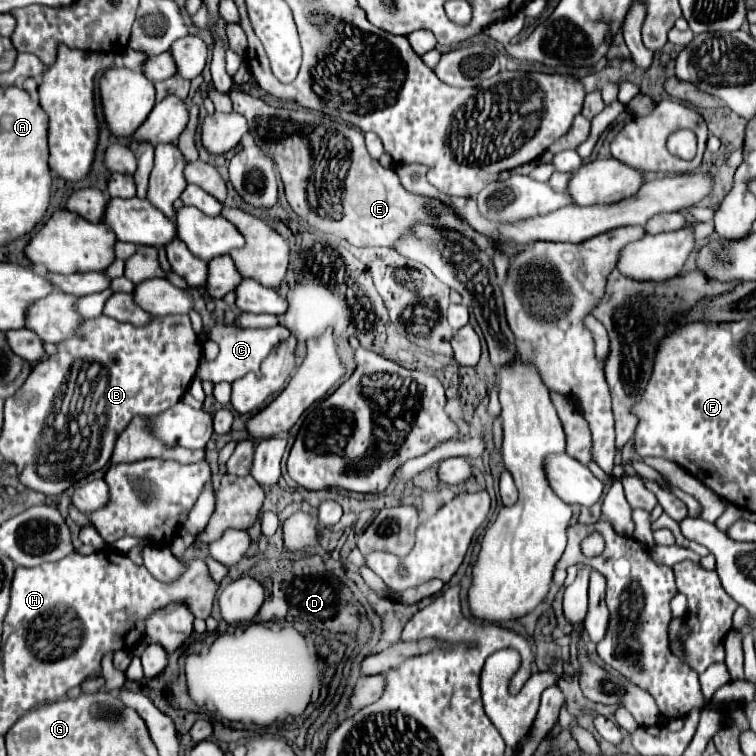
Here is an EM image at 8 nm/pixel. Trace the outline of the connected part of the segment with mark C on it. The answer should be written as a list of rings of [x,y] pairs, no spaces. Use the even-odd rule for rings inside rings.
[[[214,323],[208,329],[208,339],[214,341],[220,347],[220,353],[214,361],[208,361],[198,369],[198,377],[202,381],[210,381],[210,383],[216,385],[216,383],[222,383],[222,381],[234,383],[236,379],[244,377],[250,371],[260,373],[260,365],[262,365],[264,357],[268,357],[268,353],[274,349],[274,345],[278,345],[280,341],[284,341],[288,337],[290,337],[290,333],[282,325],[268,327],[268,329],[252,329],[252,327],[238,327],[234,323],[230,323],[230,325]]]

